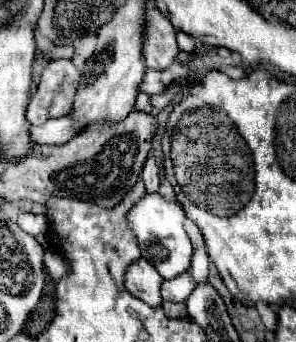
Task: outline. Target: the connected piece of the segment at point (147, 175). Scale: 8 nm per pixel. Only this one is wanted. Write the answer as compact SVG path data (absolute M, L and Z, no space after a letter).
M149 155L145 165L143 165L143 171L141 171L141 177L145 181L145 189L147 191L157 191L159 189L159 173L161 171L159 171L159 167L155 163L155 157Z

